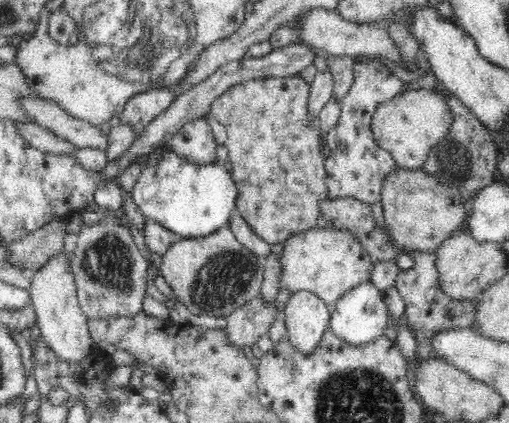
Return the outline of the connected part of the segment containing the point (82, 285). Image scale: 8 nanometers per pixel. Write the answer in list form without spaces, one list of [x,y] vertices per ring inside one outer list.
[[[101,216],[100,222],[96,224],[96,226],[85,226],[80,228],[79,233],[77,234],[77,246],[74,249],[73,253],[70,256],[70,265],[71,265],[71,273],[73,274],[75,280],[75,286],[77,288],[77,297],[83,310],[83,313],[87,315],[89,319],[106,319],[108,317],[126,317],[126,316],[133,316],[134,314],[142,312],[142,302],[145,300],[145,293],[146,293],[146,286],[148,282],[148,272],[146,268],[148,265],[146,263],[146,257],[142,256],[140,253],[140,249],[136,245],[136,242],[130,235],[130,232],[126,230],[123,224],[120,224],[120,218],[118,216]]]

